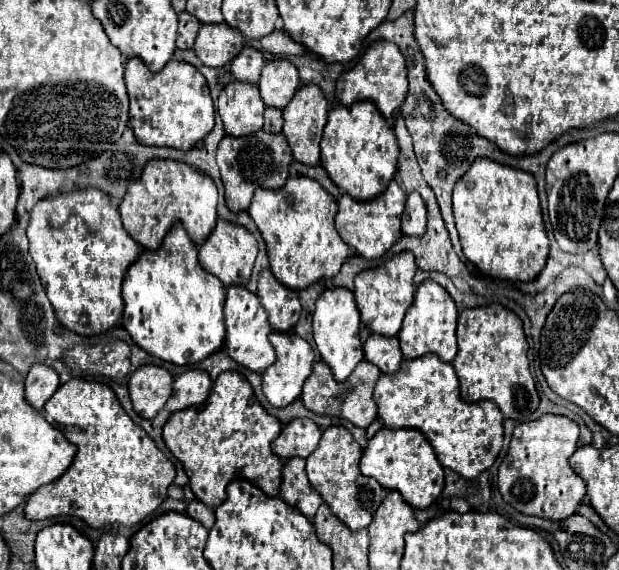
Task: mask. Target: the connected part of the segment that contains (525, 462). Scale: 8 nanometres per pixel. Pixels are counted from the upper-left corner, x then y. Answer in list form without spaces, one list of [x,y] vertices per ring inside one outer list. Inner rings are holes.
[[[542,415],[514,429],[508,455],[498,471],[498,487],[506,503],[522,515],[562,521],[574,515],[586,495],[584,481],[570,469],[568,459],[578,449],[578,423],[562,415]]]

